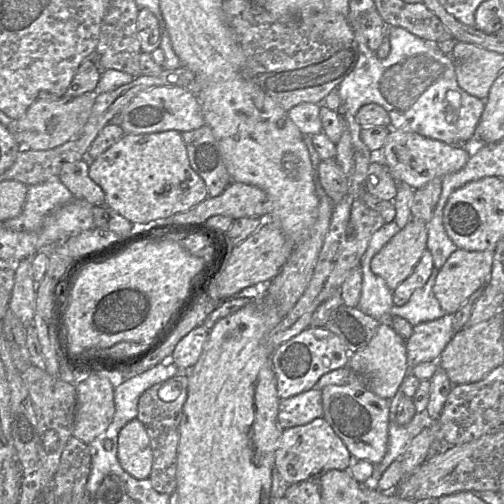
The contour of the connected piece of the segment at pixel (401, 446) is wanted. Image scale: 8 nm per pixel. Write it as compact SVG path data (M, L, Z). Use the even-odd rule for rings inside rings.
M390 405L391 421L389 424L389 441L386 455L381 463L375 466L373 475L364 485L377 489L377 483L384 471L408 449L412 440L433 422L427 411L417 412L410 423L400 426L395 421L396 406Z

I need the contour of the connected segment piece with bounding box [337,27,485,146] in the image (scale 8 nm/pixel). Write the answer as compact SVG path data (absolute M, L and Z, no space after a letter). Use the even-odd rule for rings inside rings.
M389 27L390 52L385 59L379 59L376 52L358 40L358 60L354 69L338 85L337 93L342 100L342 106L356 115L365 104L377 103L389 113L391 129L415 132L422 136L440 140L450 145L464 146L472 143L476 137L476 130L485 110L485 100L468 94L457 83L455 63L450 54L445 53L438 43L422 39L404 28ZM447 98L451 108L441 109L440 100Z

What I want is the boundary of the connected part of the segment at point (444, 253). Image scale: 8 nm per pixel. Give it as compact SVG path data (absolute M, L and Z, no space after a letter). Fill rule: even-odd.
M436 206L431 220L427 223L427 248L431 251L434 267L440 269L458 247L448 236L443 224L443 208Z

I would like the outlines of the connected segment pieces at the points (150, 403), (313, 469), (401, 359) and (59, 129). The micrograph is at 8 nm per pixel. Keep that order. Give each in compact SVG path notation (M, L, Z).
M173 376L164 381L156 383L146 389L138 401L137 418L144 424L150 438L153 452L153 464L149 479L153 488L159 493L173 494L177 488L177 449L179 443L179 424L182 416L182 409L188 394L188 376Z
M324 417L282 431L275 452L274 468L287 484L318 480L330 470L348 471L351 454Z
M380 324L369 344L364 349L351 353L348 366L376 395L391 400L400 391L405 377L410 372L406 342L392 326Z
M86 93L76 97L63 96L58 99L37 99L18 120L13 120L7 128L13 134L17 143L21 143L21 150L49 150L59 147L70 140L87 122L95 100L93 93Z

